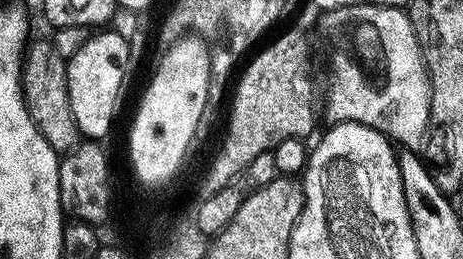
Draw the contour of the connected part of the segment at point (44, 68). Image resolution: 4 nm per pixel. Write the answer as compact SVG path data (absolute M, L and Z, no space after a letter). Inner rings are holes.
M32 42L25 52L23 60L23 96L27 102L29 117L37 125L41 137L49 141L54 151L60 156L74 151L81 142L79 126L73 117L73 105L69 105L69 77L67 76L68 60L57 53L54 42Z

